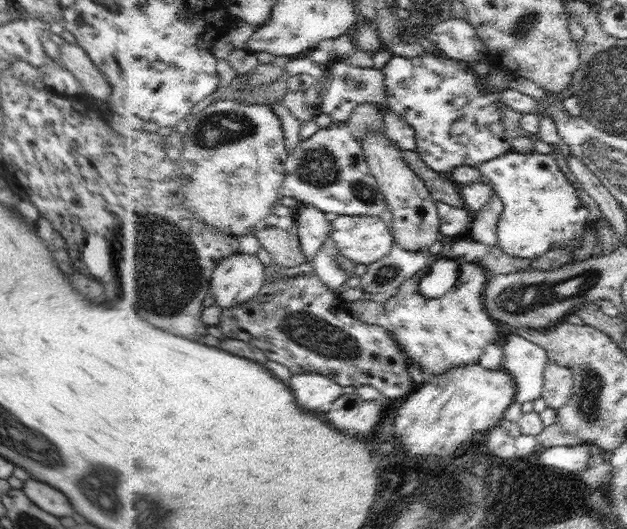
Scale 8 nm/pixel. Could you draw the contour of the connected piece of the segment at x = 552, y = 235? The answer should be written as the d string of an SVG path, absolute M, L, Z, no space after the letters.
M512 150L476 167L491 179L506 205L499 222L499 245L506 253L534 260L562 245L580 248L585 225L590 220L588 209L580 202L556 156Z

